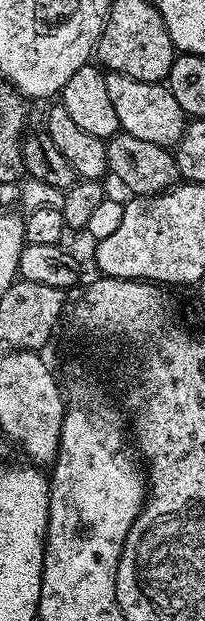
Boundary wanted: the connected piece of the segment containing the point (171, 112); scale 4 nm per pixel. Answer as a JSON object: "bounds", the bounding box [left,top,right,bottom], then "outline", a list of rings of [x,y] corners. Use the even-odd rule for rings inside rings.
{"bounds":[106,72,189,148],"outline":[[[114,72],[108,73],[106,80],[110,109],[115,109],[115,118],[123,125],[127,136],[168,148],[174,147],[183,139],[189,118],[183,113],[181,104],[177,104],[177,96],[173,96],[170,85],[163,82],[142,82]]]}

